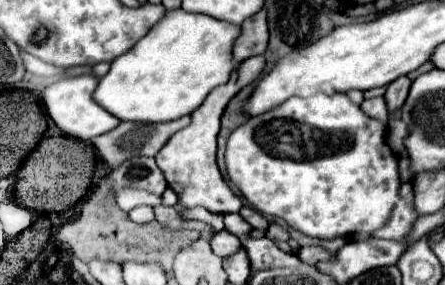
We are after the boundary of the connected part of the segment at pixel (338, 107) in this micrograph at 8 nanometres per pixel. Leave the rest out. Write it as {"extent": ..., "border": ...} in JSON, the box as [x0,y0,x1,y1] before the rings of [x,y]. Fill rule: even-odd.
{"extent":[226,92,400,238],"border":[[[318,92],[310,98],[288,98],[278,108],[250,116],[226,142],[226,170],[248,204],[262,216],[282,218],[312,238],[368,234],[384,228],[400,198],[398,156],[386,144],[386,124],[362,112],[342,92]]]}

